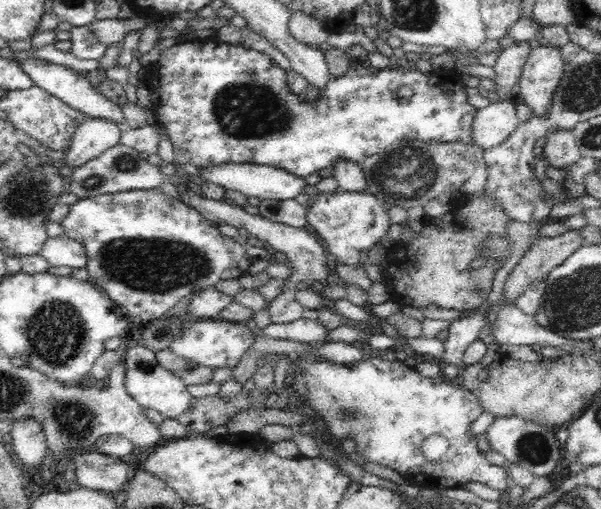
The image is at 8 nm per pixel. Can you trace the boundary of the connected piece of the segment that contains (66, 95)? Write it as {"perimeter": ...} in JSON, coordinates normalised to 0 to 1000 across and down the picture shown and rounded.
{"perimeter":[[[62,114],[43,116],[33,122],[33,130],[40,132],[58,169],[73,175],[77,181],[83,181],[90,191],[98,191],[110,206],[140,220],[143,230],[176,232],[176,236],[186,236],[200,244],[200,250],[210,246],[206,224],[203,224],[203,208],[193,206],[181,194],[176,194],[173,187],[155,175],[153,163],[148,157],[128,147],[126,141],[123,143],[116,132]]]}

